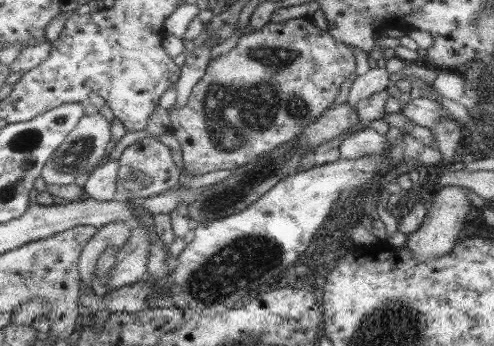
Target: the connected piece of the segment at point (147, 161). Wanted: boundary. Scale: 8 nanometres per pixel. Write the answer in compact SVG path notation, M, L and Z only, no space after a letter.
M154 137L142 138L134 142L132 146L128 146L117 162L119 170L117 191L114 195L117 201L124 202L132 198L145 199L179 186L181 172L176 167L170 148Z

